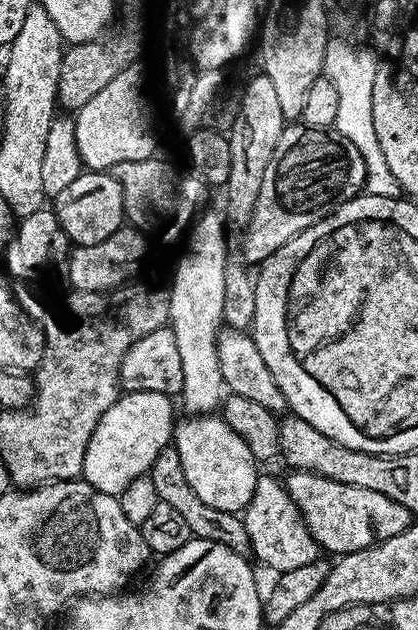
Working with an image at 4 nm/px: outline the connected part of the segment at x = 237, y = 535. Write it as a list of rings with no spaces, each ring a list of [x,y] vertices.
[[[169,446],[158,453],[152,464],[150,475],[154,482],[154,490],[158,490],[160,503],[171,506],[177,514],[182,514],[186,526],[190,526],[195,539],[218,542],[241,554],[249,551],[248,535],[244,529],[243,519],[231,512],[214,510],[214,506],[206,506],[206,502],[202,502],[202,498],[198,498],[194,490],[190,490],[190,482],[186,482],[186,474],[182,474],[182,460],[178,458],[176,447]]]

